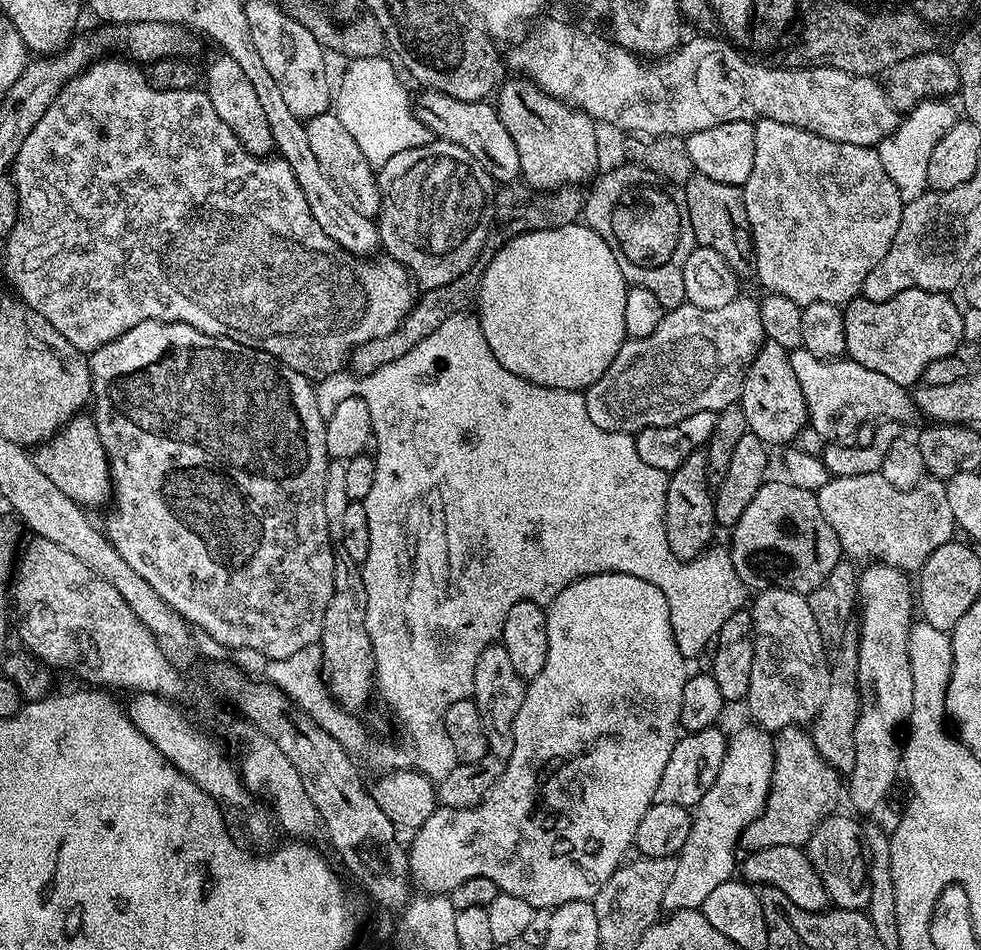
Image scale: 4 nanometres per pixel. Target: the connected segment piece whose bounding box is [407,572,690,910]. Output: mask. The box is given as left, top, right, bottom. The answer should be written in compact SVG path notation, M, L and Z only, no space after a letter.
M596 572L593 576L584 576L580 580L575 580L570 586L566 586L561 592L552 599L552 603L547 605L546 615L548 618L548 649L546 650L546 666L542 666L542 670L535 676L533 680L527 681L524 697L522 698L522 706L518 706L518 718L514 718L514 754L510 754L510 758L504 761L504 769L498 778L498 782L487 792L483 800L479 804L475 804L473 808L446 808L437 807L434 814L430 814L430 818L426 818L426 822L422 827L415 829L412 840L412 848L407 849L408 853L408 871L410 880L413 885L416 884L417 889L423 890L428 894L450 894L454 890L454 886L459 886L462 882L466 882L466 878L490 878L490 882L494 882L500 888L501 892L506 894L514 894L514 898L522 898L522 902L530 902L533 910L537 908L547 908L549 910L558 904L566 902L574 902L575 900L596 899L598 890L602 890L602 886L610 878L610 874L614 874L614 870L625 863L626 857L629 855L630 849L636 842L636 831L638 830L638 822L642 822L642 818L646 814L646 810L652 807L656 799L656 791L658 790L658 782L662 782L662 770L666 770L666 762L670 762L670 753L673 752L674 746L680 741L682 729L680 726L680 711L682 710L682 686L686 686L690 669L688 669L689 661L678 650L678 642L674 642L674 634L670 626L670 610L666 598L662 594L662 590L658 590L658 586L650 586L650 582L642 582L642 578L634 578L630 574L618 574L617 572Z

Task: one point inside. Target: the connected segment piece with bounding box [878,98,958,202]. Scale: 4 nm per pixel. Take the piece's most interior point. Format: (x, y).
(905, 153)

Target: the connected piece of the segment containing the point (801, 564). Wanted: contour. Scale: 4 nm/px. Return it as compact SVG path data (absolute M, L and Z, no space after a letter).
M779 479L765 480L758 494L754 494L750 506L746 506L742 518L738 518L738 522L731 525L730 551L734 570L748 590L781 588L807 594L818 590L818 586L822 586L822 582L830 578L830 570L834 570L834 566L842 559L840 543L834 530L830 530L830 522L822 518L822 506L818 506L816 493L802 490L802 486L794 486L788 483L787 479Z

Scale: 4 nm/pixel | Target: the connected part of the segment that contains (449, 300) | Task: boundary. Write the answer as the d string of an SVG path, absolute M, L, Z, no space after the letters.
M473 270L463 272L454 282L446 282L446 286L427 289L421 295L424 297L421 300L419 297L413 303L404 321L390 334L386 334L386 338L370 338L370 342L351 349L350 368L352 364L355 375L362 377L369 376L374 370L382 370L382 366L390 366L390 362L398 362L398 358L402 358L402 354L410 354L410 350L414 350L414 346L418 346L422 338L430 338L430 334L434 334L434 330L438 330L438 326L442 326L446 318L454 318L454 314L469 311L473 307L479 286L480 272Z

